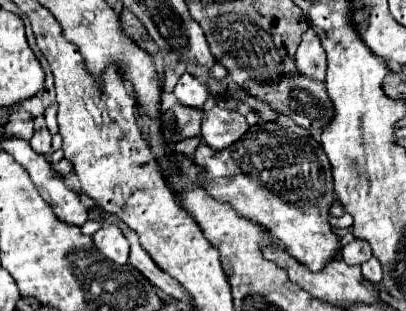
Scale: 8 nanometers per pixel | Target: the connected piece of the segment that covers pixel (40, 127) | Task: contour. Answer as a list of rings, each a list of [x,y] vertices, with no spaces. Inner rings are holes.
[[[37,116],[37,118],[35,118],[35,134],[33,134],[33,138],[29,140],[29,144],[31,144],[31,148],[33,148],[35,152],[39,152],[39,154],[49,154],[49,152],[53,152],[53,150],[51,150],[51,136],[49,136],[49,130],[47,130],[47,126],[45,126],[43,116]]]

